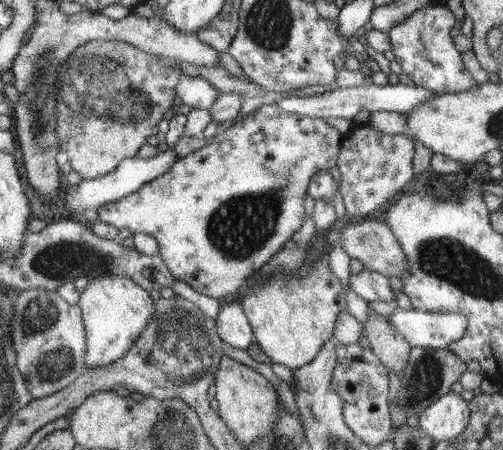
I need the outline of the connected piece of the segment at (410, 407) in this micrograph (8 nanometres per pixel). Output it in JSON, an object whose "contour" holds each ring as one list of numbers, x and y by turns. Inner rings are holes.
{"contour":[[412,347,408,366,400,376,400,389,397,402,410,417,413,413,418,416,428,406,437,402,442,396,452,392,452,384,458,382,462,373,467,370,466,363,452,351,434,350,432,348]]}

